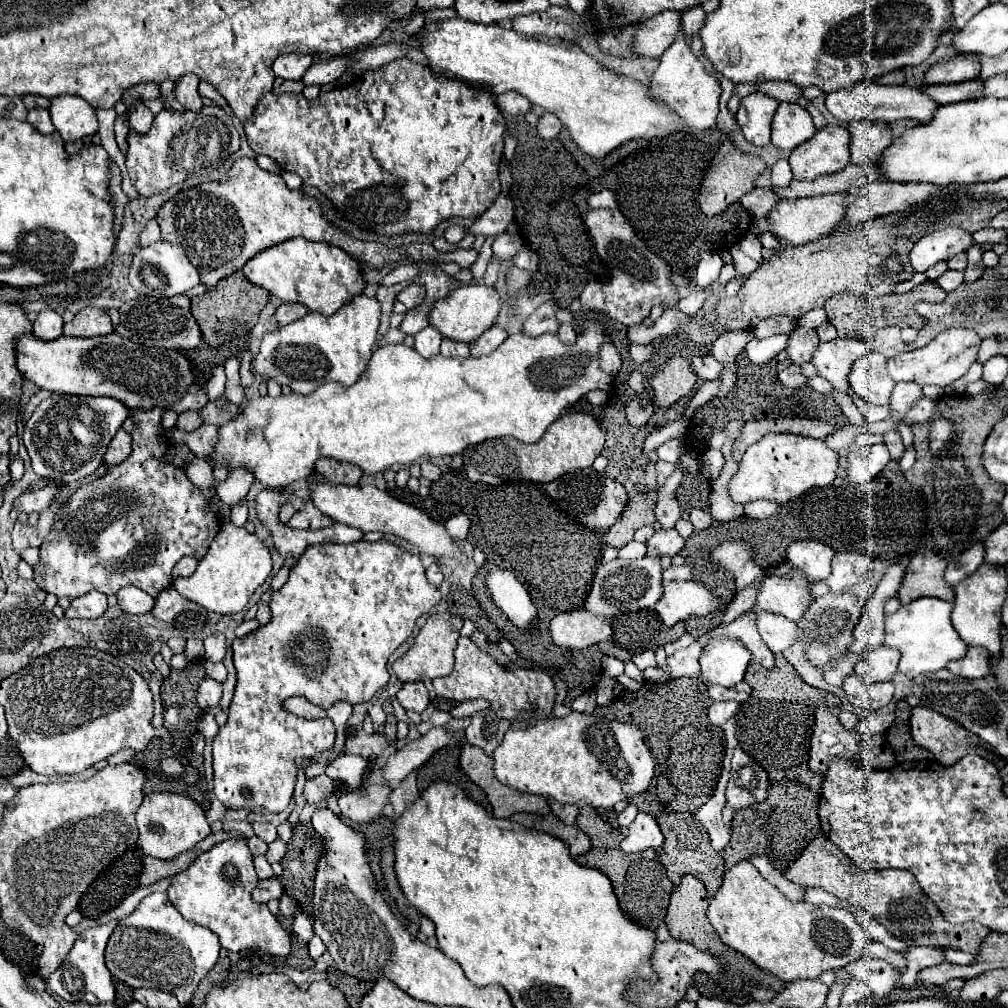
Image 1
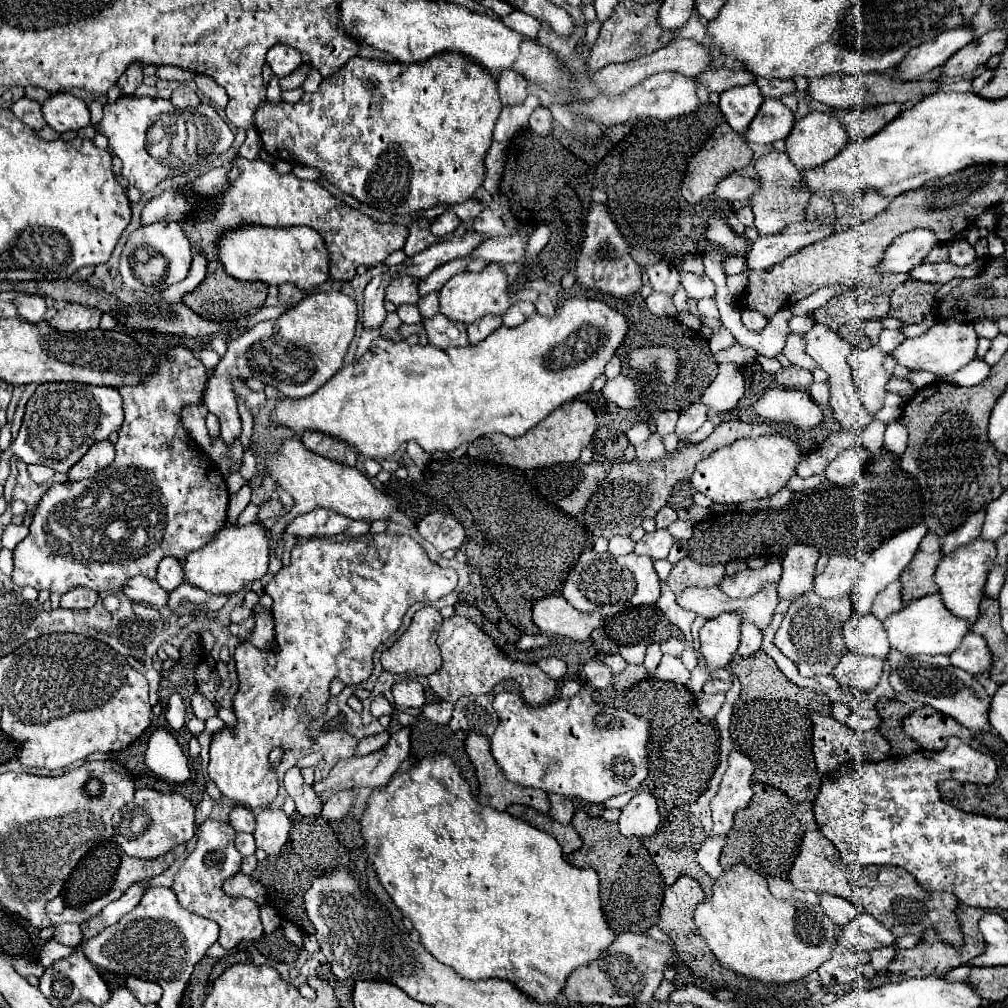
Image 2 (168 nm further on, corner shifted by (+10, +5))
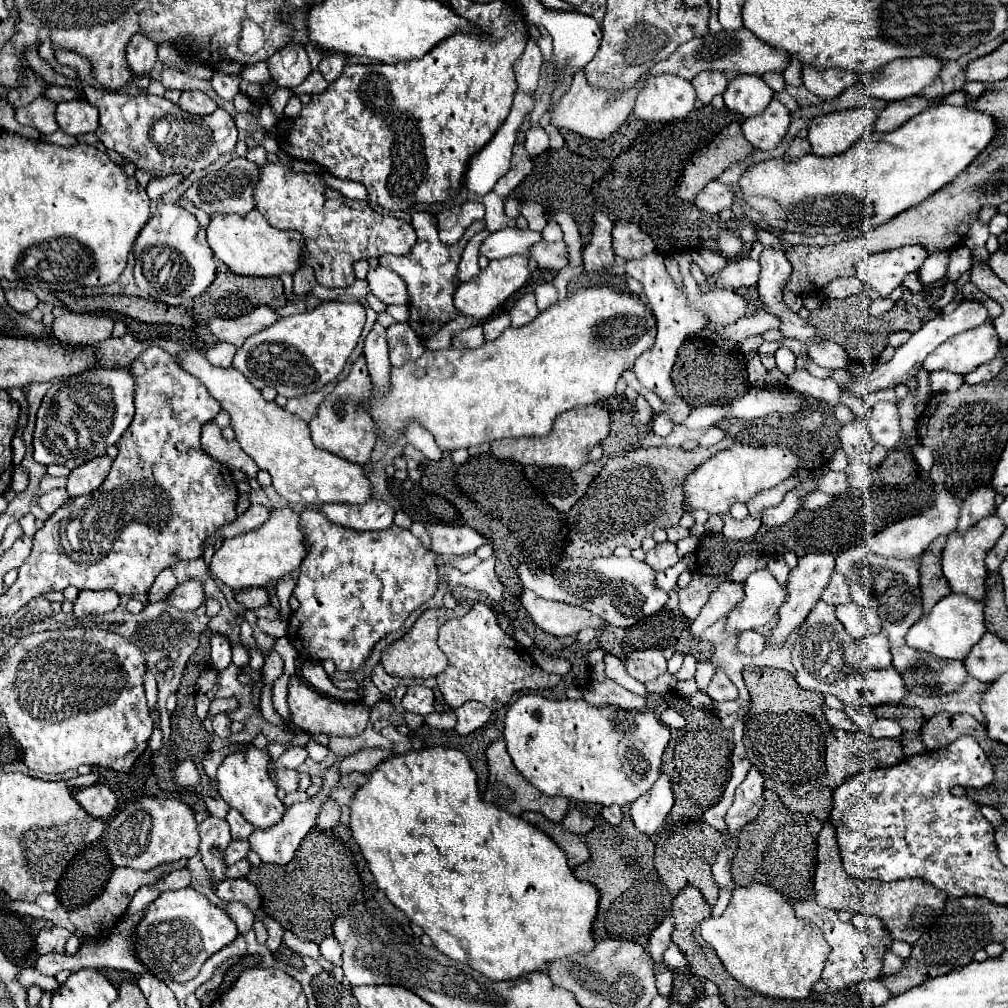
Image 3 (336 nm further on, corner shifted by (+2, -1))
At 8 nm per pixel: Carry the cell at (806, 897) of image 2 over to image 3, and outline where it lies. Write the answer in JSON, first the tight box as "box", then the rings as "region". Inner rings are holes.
{"box":[794,900,888,990],"region":[[[800,900],[794,904],[794,910],[796,910],[798,918],[814,922],[820,930],[826,930],[830,926],[830,938],[824,938],[824,940],[828,942],[828,946],[832,950],[830,950],[830,956],[828,956],[828,960],[824,964],[824,972],[822,972],[822,980],[828,984],[830,990],[840,990],[840,988],[848,988],[854,982],[880,978],[884,954],[888,952],[888,948],[878,938],[872,938],[866,932],[856,930],[850,922],[842,922],[834,910],[820,908],[814,900]]]}

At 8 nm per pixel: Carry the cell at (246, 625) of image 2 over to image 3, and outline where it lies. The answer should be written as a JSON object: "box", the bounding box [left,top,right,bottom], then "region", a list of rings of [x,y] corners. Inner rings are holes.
{"box":[256,618,288,638],"region":[[[258,618],[256,624],[260,630],[264,630],[266,634],[272,634],[276,638],[288,634],[288,622],[284,622],[284,620],[262,620],[262,618]]]}

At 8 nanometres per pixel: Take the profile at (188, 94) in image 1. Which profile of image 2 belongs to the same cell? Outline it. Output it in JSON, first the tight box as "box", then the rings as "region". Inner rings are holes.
{"box":[170,84,200,108],"region":[[[182,84],[180,88],[176,88],[176,90],[172,92],[170,100],[172,100],[172,104],[174,104],[176,108],[188,108],[188,106],[198,106],[198,104],[200,104],[198,92],[192,90],[192,88],[186,86],[186,84]]]}

